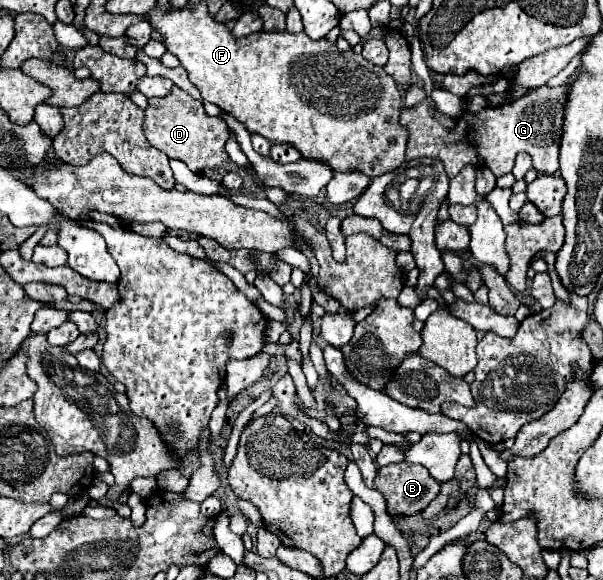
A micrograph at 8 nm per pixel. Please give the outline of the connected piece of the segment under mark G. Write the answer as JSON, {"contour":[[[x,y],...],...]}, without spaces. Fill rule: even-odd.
{"contour":[[[568,78],[562,86],[558,88],[548,88],[548,86],[540,86],[536,92],[526,94],[518,100],[510,100],[504,102],[502,106],[496,108],[484,108],[478,114],[468,114],[464,112],[458,120],[456,120],[456,128],[454,130],[446,130],[442,128],[434,118],[432,112],[428,108],[428,100],[424,100],[420,106],[416,108],[402,108],[400,114],[400,126],[404,126],[408,130],[408,146],[406,146],[406,162],[414,160],[414,158],[422,158],[422,156],[432,156],[438,158],[444,168],[448,178],[454,178],[466,164],[474,164],[480,166],[480,162],[484,166],[488,166],[492,170],[494,176],[504,176],[508,172],[512,172],[514,166],[514,158],[518,152],[528,152],[532,156],[532,166],[536,172],[540,174],[556,174],[558,172],[558,144],[560,144],[560,132],[562,132],[562,110],[564,110],[564,102],[568,96],[568,82],[572,78]]]}

